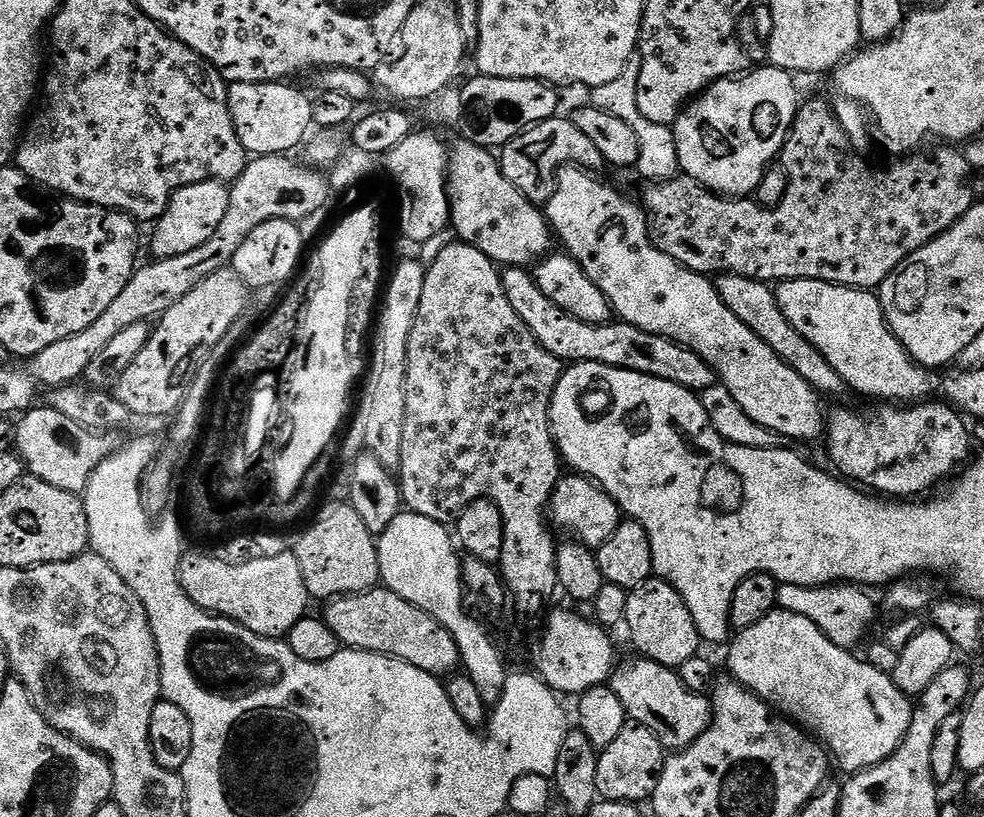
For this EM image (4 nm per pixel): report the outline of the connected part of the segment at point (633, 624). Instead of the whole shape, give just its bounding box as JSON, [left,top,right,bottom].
[623,578,702,670]

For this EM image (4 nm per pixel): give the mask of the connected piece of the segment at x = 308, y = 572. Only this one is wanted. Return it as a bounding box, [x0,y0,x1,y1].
[294,502,381,602]

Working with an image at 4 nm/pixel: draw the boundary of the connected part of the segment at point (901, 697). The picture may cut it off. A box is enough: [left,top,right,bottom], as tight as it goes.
[726,610,914,774]

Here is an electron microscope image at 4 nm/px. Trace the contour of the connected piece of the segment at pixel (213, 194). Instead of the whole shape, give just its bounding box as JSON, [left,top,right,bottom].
[151,180,230,260]

